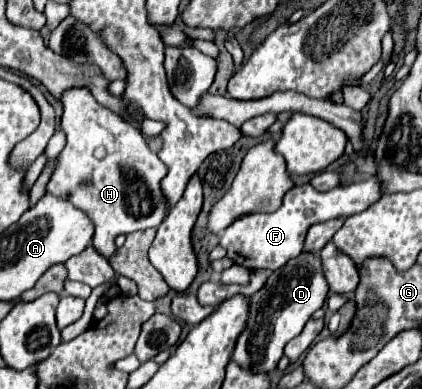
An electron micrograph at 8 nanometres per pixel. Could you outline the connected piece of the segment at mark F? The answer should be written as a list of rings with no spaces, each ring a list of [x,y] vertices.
[[[368,178],[364,182],[354,182],[350,186],[338,186],[328,192],[318,192],[310,184],[294,186],[286,192],[282,206],[270,214],[252,214],[242,216],[242,220],[234,220],[230,228],[220,236],[220,246],[226,248],[228,258],[246,266],[248,270],[278,270],[288,260],[302,252],[304,236],[310,226],[322,224],[336,216],[352,216],[366,210],[372,202],[380,198],[380,184],[376,178]]]

